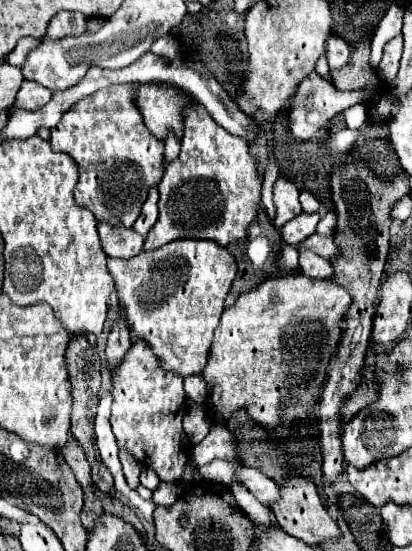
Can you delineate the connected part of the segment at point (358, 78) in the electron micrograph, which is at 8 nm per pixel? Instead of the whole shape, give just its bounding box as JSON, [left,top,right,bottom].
[332,39,376,89]

